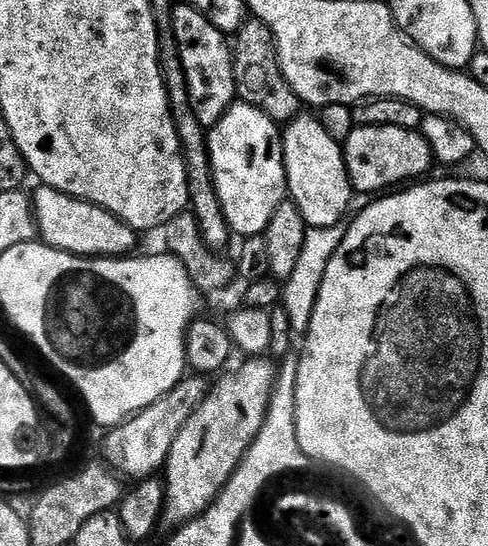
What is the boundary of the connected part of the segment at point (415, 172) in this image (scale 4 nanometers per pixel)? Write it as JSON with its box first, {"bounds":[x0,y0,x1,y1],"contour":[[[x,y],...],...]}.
{"bounds":[342,125,433,195],"contour":[[[361,125],[353,129],[347,141],[342,142],[342,147],[347,174],[351,180],[352,190],[356,194],[379,195],[392,187],[414,182],[422,178],[424,176],[422,173],[433,165],[431,148],[419,129],[402,129],[388,125]]]}

